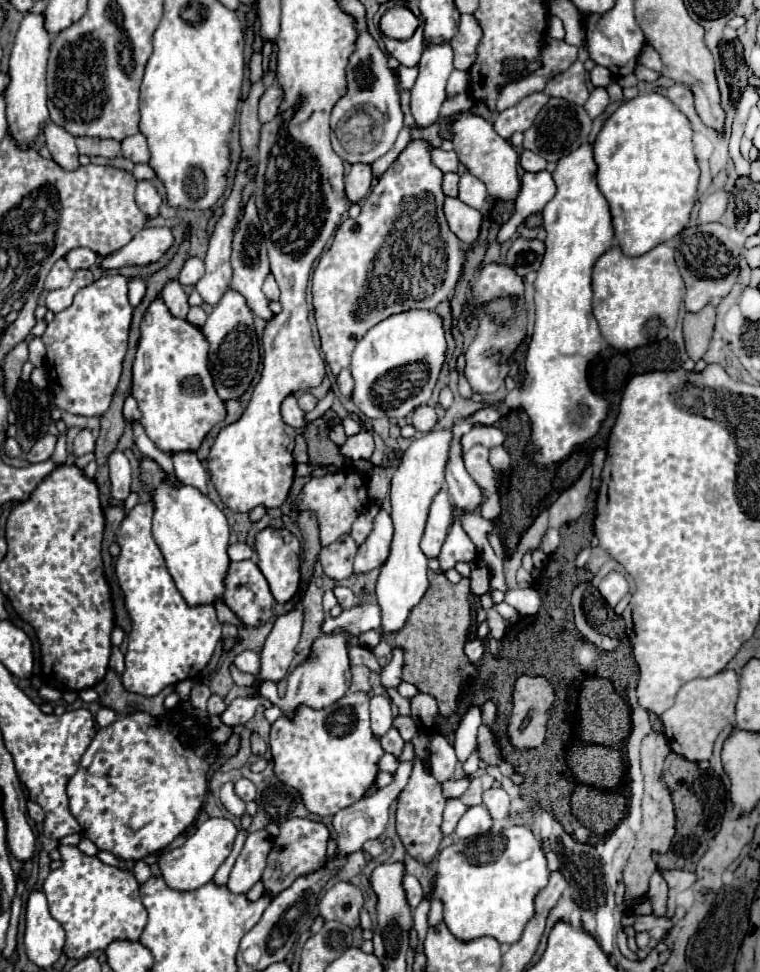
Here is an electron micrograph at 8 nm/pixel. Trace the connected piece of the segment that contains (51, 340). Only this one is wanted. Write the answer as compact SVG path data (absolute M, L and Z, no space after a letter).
M115 275L115 277L97 279L91 285L83 287L75 295L73 305L57 313L55 319L47 325L47 331L41 337L47 347L45 369L49 375L49 389L59 409L75 413L75 415L85 415L85 417L99 417L107 411L121 377L123 357L127 353L131 313L133 313L133 307L129 305L129 299L127 299L127 279L121 275Z

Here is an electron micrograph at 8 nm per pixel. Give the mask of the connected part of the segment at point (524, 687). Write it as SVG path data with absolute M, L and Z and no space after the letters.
M519 677L513 691L513 713L509 721L509 737L511 743L519 745L521 725L527 719L529 711L545 711L551 707L555 699L553 687L543 677Z

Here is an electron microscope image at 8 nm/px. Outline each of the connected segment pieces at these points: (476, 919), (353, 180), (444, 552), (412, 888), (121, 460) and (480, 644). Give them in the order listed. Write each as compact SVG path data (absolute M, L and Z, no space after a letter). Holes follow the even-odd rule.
M513 825L509 829L503 829L501 833L485 833L477 839L465 839L457 841L449 847L445 847L435 865L435 889L433 897L443 903L443 921L447 929L459 939L459 941L473 941L479 937L495 937L499 943L515 943L519 941L527 921L533 917L533 899L539 889L547 885L549 869L547 859L541 849L541 841L523 825ZM467 843L473 843L471 847L471 859L467 859Z
M357 163L351 167L345 179L345 197L351 203L361 203L371 191L371 167Z
M455 519L445 543L443 543L443 549L441 549L441 555L439 555L439 563L441 563L441 569L443 571L449 571L453 569L461 559L475 559L475 545L473 541L467 537L467 533L461 529L459 525L459 519Z
M405 875L403 877L403 889L405 889L405 895L407 895L407 905L411 909L415 909L423 899L423 889L421 889L419 881L413 875Z
M113 451L109 457L109 475L111 475L111 495L117 501L125 501L131 493L131 465L121 451Z
M477 637L465 644L464 652L471 663L476 663L483 656L488 641L481 641Z

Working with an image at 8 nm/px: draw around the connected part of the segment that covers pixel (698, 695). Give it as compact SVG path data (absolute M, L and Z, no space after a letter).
M721 671L713 677L693 679L689 683L685 683L679 689L673 707L661 715L661 721L665 727L663 735L665 735L671 751L677 755L683 755L687 761L693 761L693 763L711 759L713 743L715 743L717 735L725 729L725 725L733 723L737 687L739 687L739 677L735 671Z

